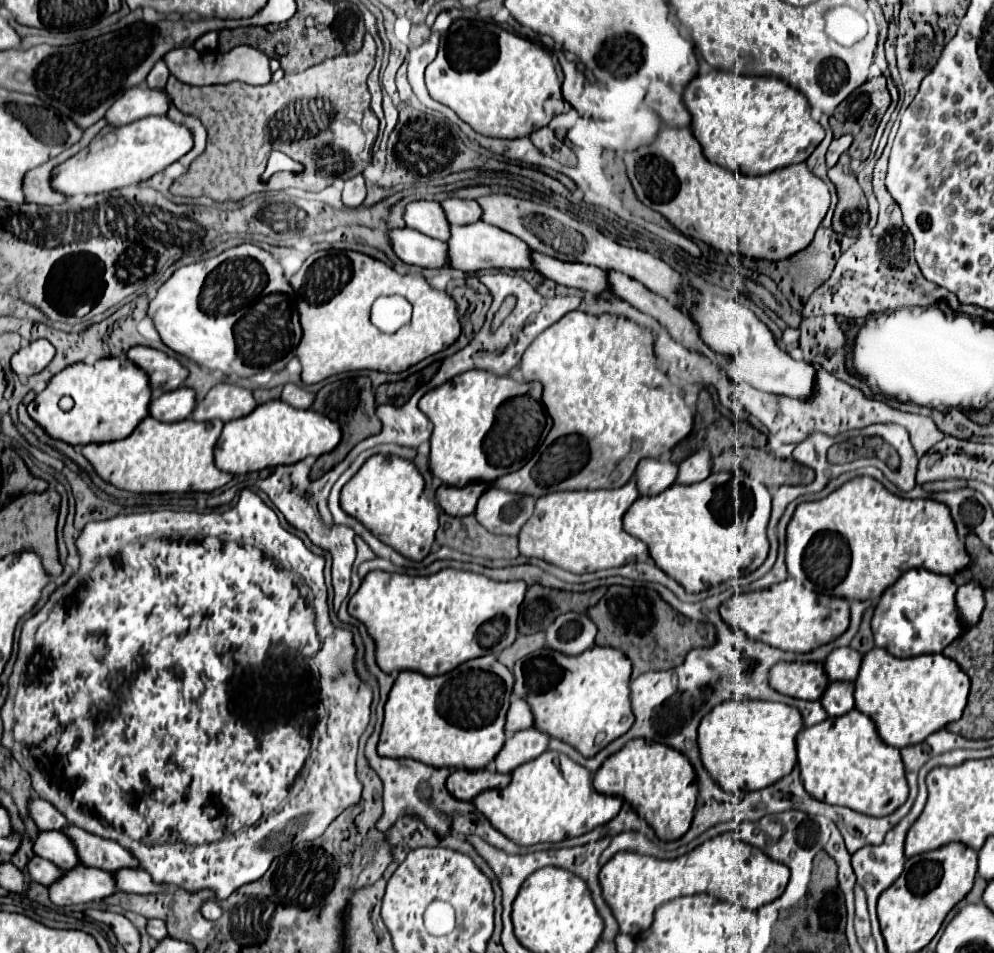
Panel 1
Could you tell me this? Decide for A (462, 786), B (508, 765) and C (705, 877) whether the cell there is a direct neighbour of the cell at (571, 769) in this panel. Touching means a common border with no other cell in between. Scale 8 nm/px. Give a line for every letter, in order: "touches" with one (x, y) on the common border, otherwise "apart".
A: touches (495, 789)
B: touches (530, 760)
C: apart

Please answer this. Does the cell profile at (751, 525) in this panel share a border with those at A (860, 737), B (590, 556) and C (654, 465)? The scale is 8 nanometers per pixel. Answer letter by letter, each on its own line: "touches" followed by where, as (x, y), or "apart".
A: apart
B: touches (632, 534)
C: touches (660, 492)

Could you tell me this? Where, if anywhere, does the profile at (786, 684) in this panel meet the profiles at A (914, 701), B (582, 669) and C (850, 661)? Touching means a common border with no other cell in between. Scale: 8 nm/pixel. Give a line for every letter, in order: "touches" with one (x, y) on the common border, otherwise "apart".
A: apart
B: apart
C: touches (825, 672)

